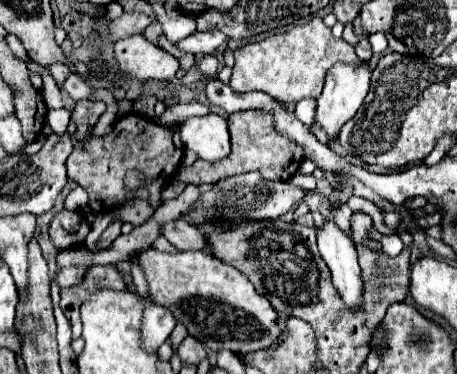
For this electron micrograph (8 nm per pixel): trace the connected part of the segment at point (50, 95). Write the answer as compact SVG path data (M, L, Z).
M29 61L26 63L27 68L30 73L35 73L37 71L42 80L44 80L44 90L42 90L42 96L44 96L44 102L48 108L62 108L62 94L56 86L56 80L52 78L52 74L44 68L44 66L39 65L34 61Z

